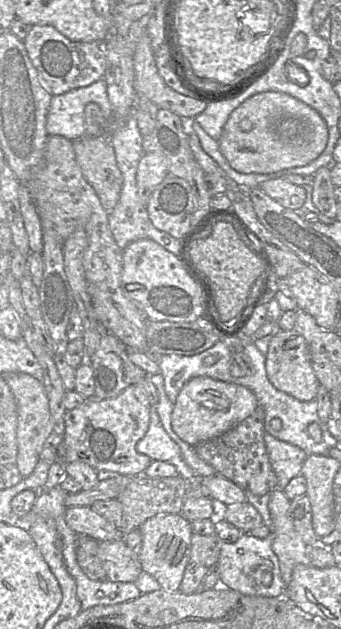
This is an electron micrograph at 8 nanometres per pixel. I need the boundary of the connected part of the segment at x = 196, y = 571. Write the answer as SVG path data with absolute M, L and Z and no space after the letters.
M193 533L191 552L179 591L193 594L202 590L203 579L216 565L224 541L217 534L200 535Z

